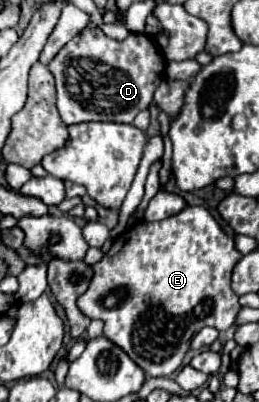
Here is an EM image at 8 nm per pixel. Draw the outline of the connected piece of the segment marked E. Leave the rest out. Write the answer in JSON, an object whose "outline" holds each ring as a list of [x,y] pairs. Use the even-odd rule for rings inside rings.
{"outline":[[[187,206],[179,214],[159,222],[139,220],[129,232],[119,234],[103,260],[93,266],[95,276],[89,290],[77,300],[77,306],[85,316],[103,320],[105,336],[119,344],[139,368],[151,376],[169,376],[181,366],[189,350],[189,340],[203,326],[217,330],[233,326],[241,304],[239,296],[231,290],[231,270],[241,256],[243,254],[235,250],[233,238],[219,228],[203,206]]]}

